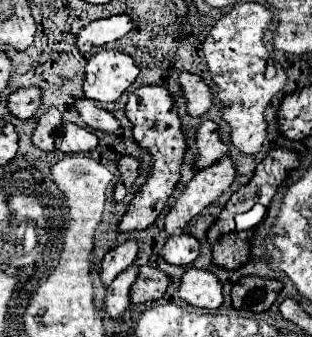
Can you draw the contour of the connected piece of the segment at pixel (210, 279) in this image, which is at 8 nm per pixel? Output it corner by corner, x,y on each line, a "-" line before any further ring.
190,268
182,276
178,294
188,304
208,308
208,310
216,310
224,302
222,282
210,270
204,270
204,268

